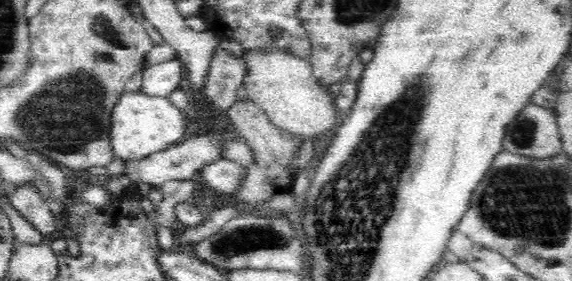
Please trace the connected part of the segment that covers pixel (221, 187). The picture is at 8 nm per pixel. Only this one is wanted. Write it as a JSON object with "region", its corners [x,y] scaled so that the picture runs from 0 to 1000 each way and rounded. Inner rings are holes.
{"region":[[[399,566],[365,584],[353,598],[353,633],[378,694],[406,698],[425,665],[434,626],[435,598],[413,584]]]}

